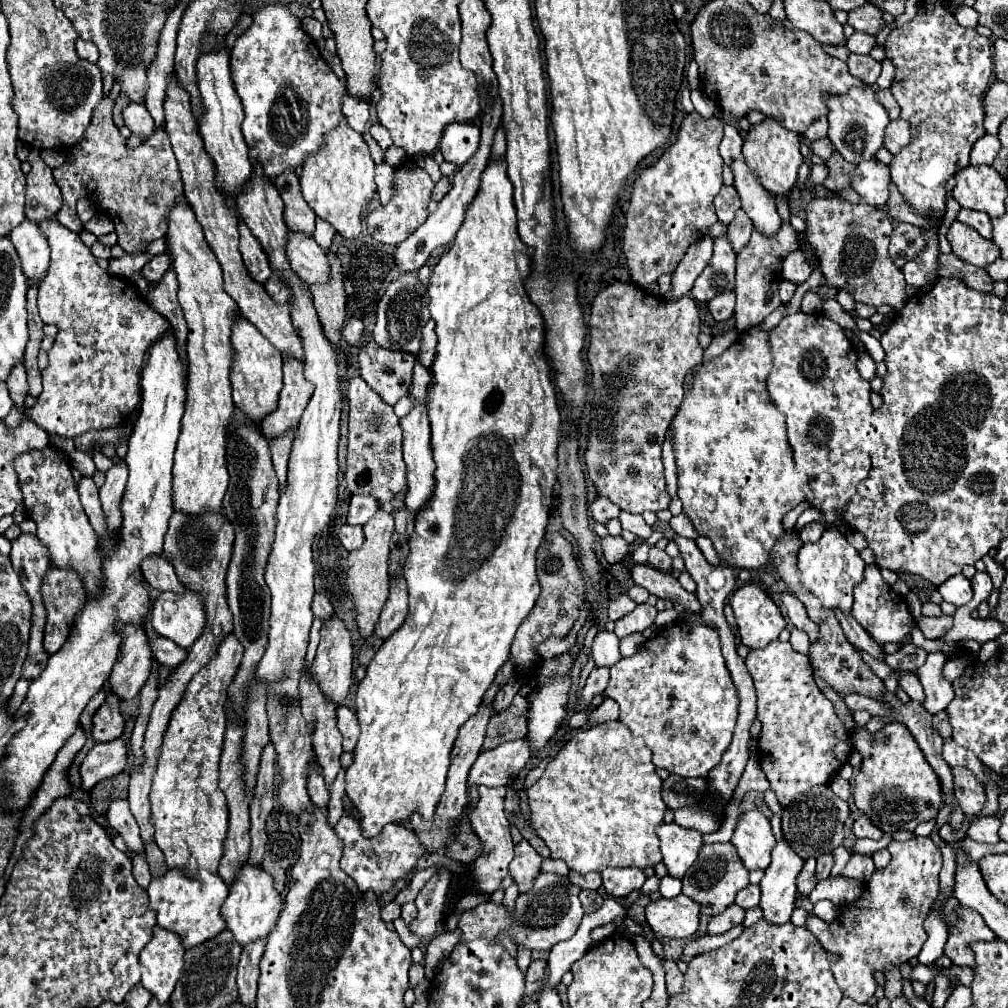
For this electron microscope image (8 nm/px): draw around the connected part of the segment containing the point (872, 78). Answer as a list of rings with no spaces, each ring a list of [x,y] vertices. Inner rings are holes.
[[[849,53],[847,67],[849,67],[849,73],[853,77],[861,79],[867,85],[873,85],[877,81],[879,73],[881,73],[881,63],[875,61],[871,55],[855,55],[855,53]]]

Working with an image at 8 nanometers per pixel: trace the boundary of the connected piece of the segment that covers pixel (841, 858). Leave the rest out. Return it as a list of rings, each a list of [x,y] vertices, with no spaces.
[[[835,849],[833,851],[833,855],[835,855],[835,867],[831,869],[831,877],[833,875],[839,875],[839,871],[847,865],[847,861],[849,861],[849,853],[847,853],[847,849]]]

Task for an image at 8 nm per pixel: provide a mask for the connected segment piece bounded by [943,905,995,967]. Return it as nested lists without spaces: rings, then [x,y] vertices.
[[[959,905],[959,909],[955,913],[959,913],[959,921],[955,921],[955,925],[947,927],[949,937],[947,937],[943,953],[953,961],[953,965],[973,967],[975,955],[971,953],[969,943],[971,941],[991,941],[991,939],[995,939],[995,933],[991,929],[987,929],[983,917],[979,917],[979,913],[975,913],[975,911],[963,909],[963,905]]]

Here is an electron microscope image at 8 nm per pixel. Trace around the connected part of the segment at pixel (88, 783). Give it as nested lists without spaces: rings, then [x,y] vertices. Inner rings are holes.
[[[123,737],[107,743],[95,743],[81,767],[83,789],[89,791],[97,781],[109,779],[127,767],[127,743]]]

